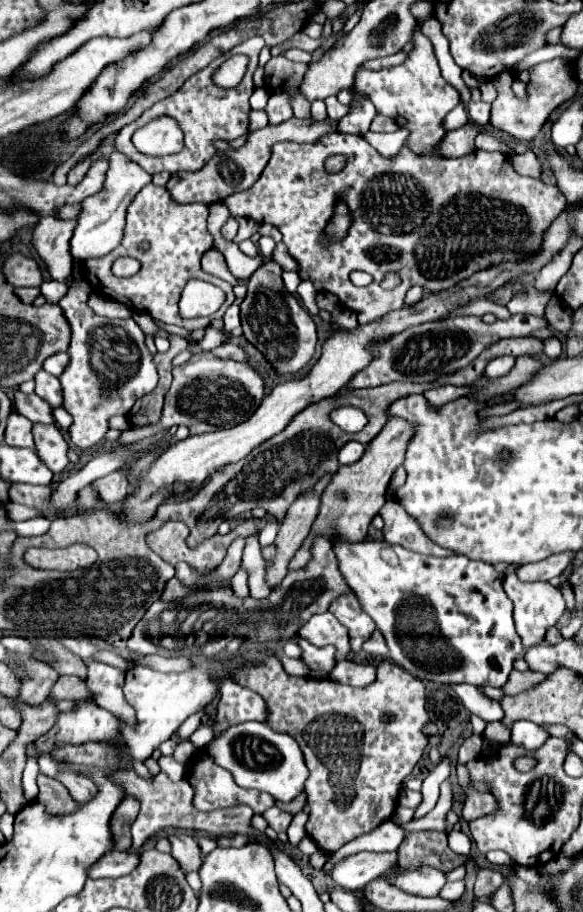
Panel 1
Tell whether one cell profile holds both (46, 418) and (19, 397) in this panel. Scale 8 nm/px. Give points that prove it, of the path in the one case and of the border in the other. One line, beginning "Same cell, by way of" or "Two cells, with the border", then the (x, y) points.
Same cell, by way of (36, 416)

